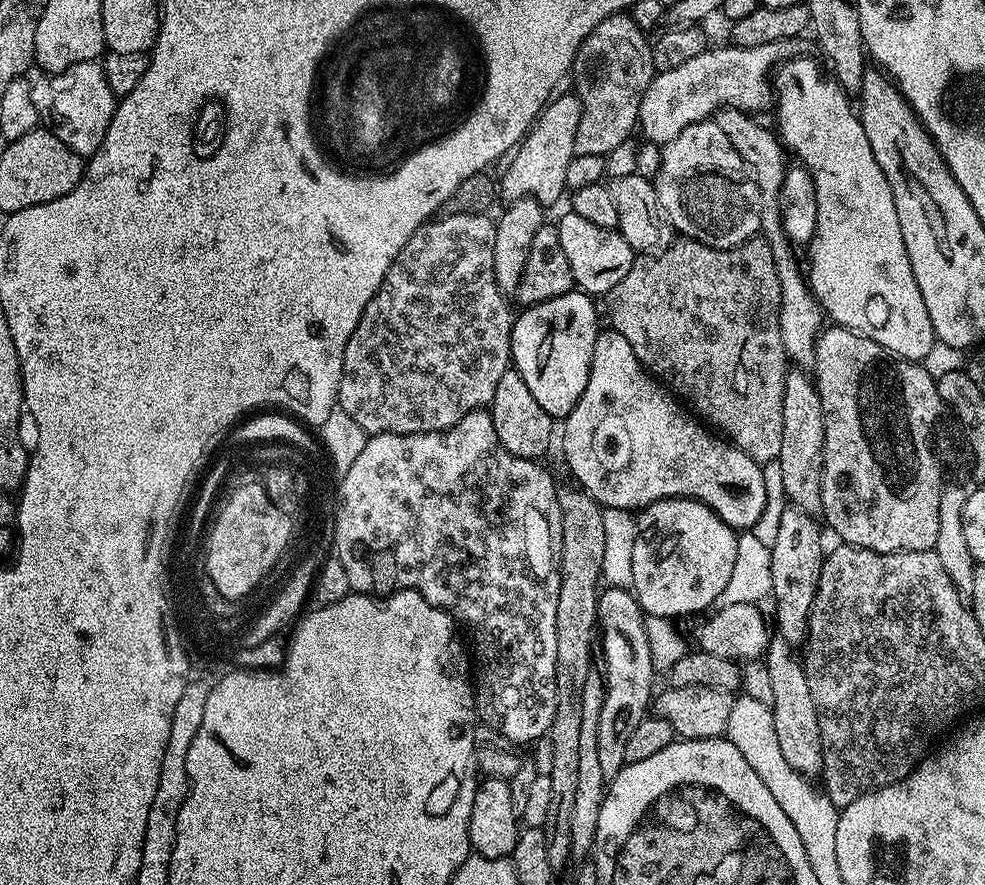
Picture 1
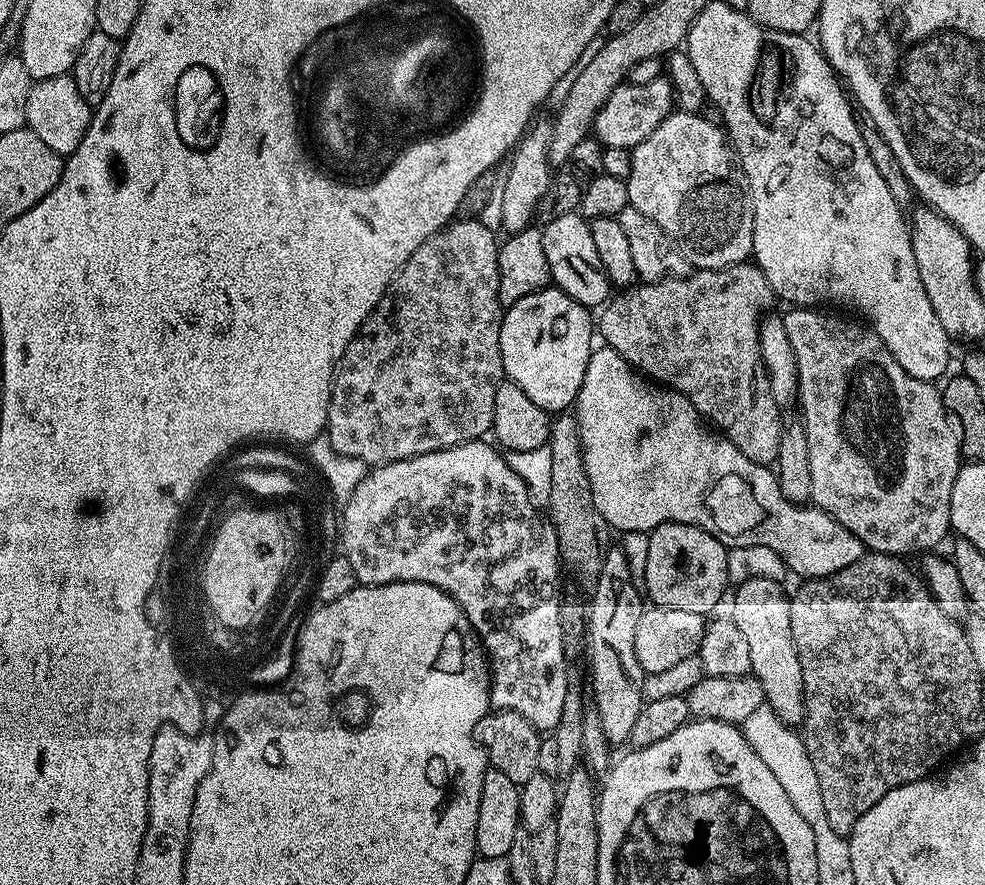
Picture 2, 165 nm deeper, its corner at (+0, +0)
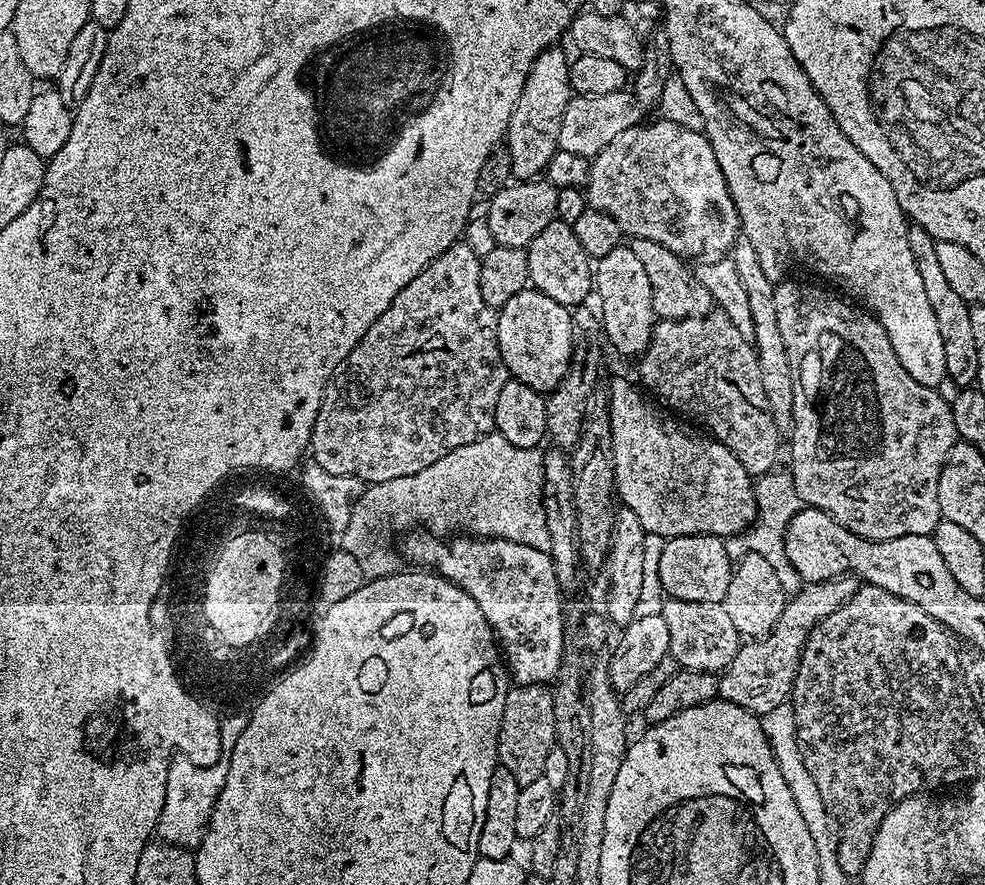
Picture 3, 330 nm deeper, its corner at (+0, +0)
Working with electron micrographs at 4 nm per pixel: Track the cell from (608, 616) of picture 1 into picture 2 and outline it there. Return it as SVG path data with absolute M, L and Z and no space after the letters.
M609 547L590 596L592 605L589 603L586 608L586 641L588 660L592 663L592 690L596 698L594 711L602 722L602 734L606 734L609 745L623 745L638 718L638 710L642 710L645 702L642 686L646 675L638 662L638 654L634 654L634 634L638 631L646 600L641 585L630 574L630 562L626 562L623 547Z

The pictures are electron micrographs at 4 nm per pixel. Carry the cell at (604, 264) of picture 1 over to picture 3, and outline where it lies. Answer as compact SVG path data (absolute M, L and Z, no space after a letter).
M562 220L550 222L534 242L527 246L530 274L528 283L536 291L546 294L546 298L554 298L554 302L565 306L583 304L594 292L594 264L582 250L582 242L578 242L578 234L574 234L571 224Z

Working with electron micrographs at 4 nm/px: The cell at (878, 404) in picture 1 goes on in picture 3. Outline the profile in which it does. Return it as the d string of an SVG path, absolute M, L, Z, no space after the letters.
M785 278L776 284L774 306L778 306L778 330L782 330L782 342L786 342L786 354L790 354L790 362L796 373L794 418L790 433L792 439L790 475L797 496L807 507L822 510L827 516L836 519L846 530L867 540L889 540L902 538L906 534L931 536L942 518L938 506L938 478L942 474L942 466L950 450L958 442L952 405L939 397L937 389L922 386L922 382L914 382L914 378L906 374L902 362L898 362L898 354L894 354L894 346L890 346L890 338L886 338L886 330L882 330L873 313L859 307L851 308L850 305L835 300L826 289L819 288L816 284L799 284L798 281L791 279Z

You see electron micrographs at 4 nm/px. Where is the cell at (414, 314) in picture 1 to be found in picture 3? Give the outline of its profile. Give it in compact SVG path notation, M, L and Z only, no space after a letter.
M457 242L449 246L438 258L434 258L405 288L382 310L382 314L362 334L362 338L346 354L346 358L334 370L334 374L324 387L324 397L318 410L318 418L314 422L310 458L323 470L331 475L351 478L353 481L364 480L365 485L390 482L390 478L406 478L410 474L418 474L418 470L426 470L438 458L446 458L450 450L458 450L458 446L470 446L470 442L478 442L478 438L490 435L496 426L494 422L494 402L498 402L498 394L502 386L510 379L508 367L500 353L498 338L496 337L497 309L486 306L482 299L480 286L481 257L476 256L474 250L466 242Z

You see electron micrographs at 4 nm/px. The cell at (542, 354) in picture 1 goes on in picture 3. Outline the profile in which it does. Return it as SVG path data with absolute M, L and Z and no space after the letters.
M529 286L498 310L496 337L511 379L541 394L562 382L572 361L572 313L565 305Z

